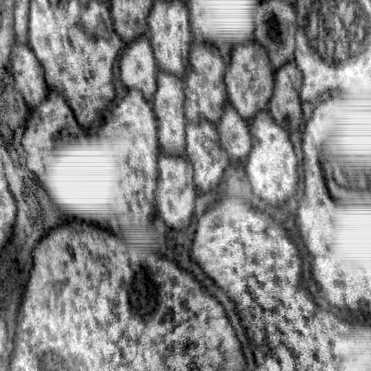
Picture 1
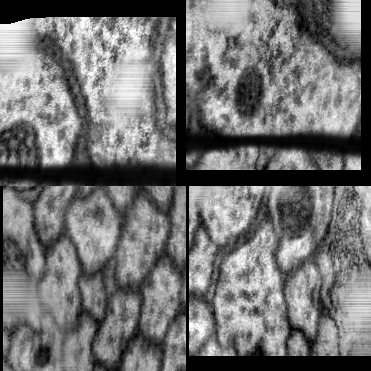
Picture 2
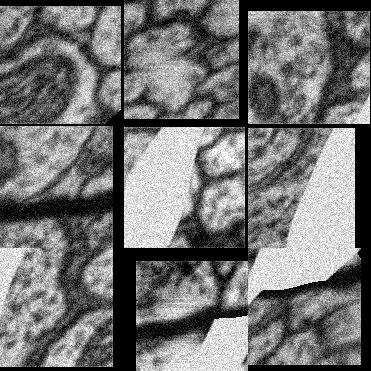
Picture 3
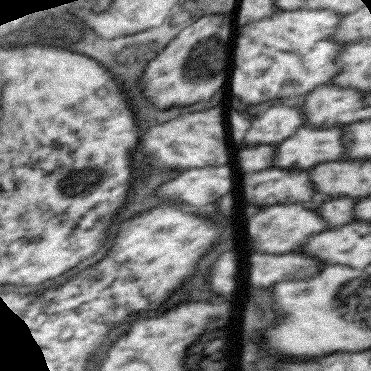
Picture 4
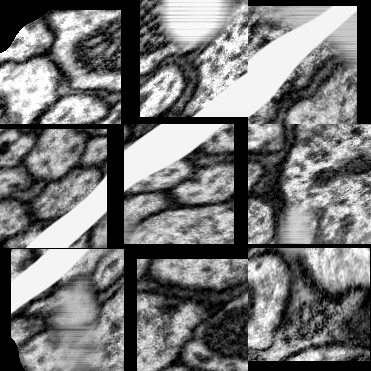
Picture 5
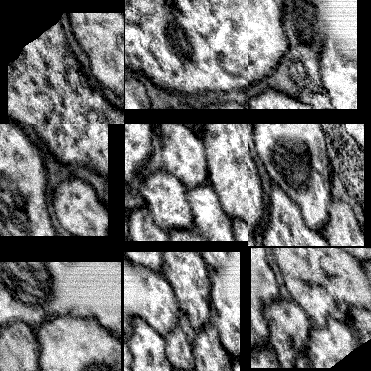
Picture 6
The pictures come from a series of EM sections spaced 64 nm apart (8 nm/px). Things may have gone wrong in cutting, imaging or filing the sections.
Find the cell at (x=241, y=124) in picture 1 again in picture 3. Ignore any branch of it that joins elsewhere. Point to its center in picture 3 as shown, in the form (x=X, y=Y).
(x=130, y=87)

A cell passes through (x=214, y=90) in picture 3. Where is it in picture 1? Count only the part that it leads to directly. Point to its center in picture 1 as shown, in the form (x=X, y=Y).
(x=273, y=19)

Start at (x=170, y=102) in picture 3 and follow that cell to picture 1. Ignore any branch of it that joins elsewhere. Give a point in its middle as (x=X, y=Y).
(x=249, y=81)

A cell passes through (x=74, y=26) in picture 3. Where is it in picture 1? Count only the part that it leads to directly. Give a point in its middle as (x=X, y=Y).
(x=284, y=106)

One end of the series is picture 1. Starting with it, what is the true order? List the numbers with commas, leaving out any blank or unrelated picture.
1, 4, 2, 6, 5, 3

